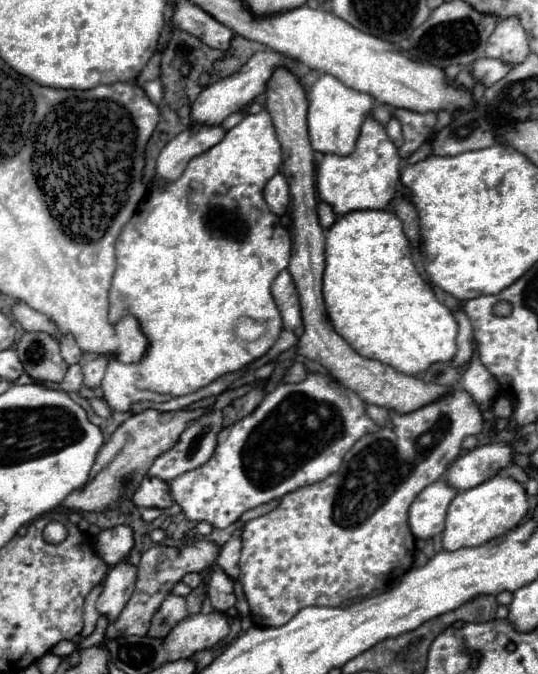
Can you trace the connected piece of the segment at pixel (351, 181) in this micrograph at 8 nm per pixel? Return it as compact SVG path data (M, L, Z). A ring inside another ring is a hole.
M369 117L361 127L357 147L351 155L341 157L327 153L323 157L317 169L317 191L321 201L329 203L337 215L345 215L349 211L359 209L385 209L395 197L399 171L401 157L397 153L397 147L387 137L385 127L375 117Z

